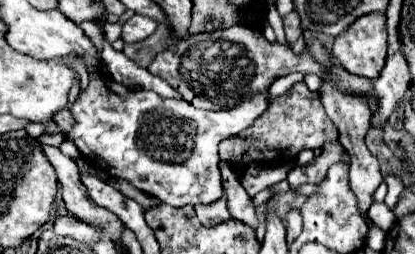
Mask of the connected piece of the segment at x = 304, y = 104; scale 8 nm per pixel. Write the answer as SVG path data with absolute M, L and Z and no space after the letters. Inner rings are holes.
M305 83L293 85L285 95L279 95L271 101L263 117L259 117L245 131L231 135L219 143L219 157L239 171L251 163L265 165L277 159L295 159L303 149L323 149L327 141L337 141L339 131L333 121L327 117L319 95L309 91Z

